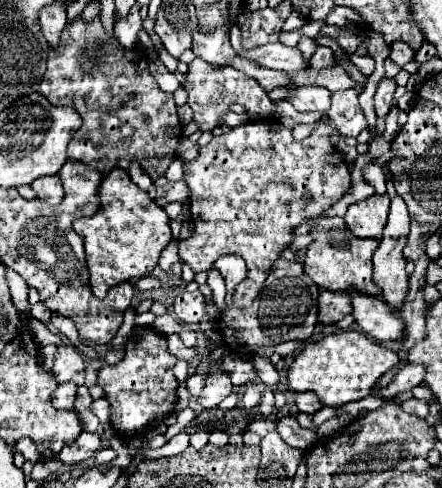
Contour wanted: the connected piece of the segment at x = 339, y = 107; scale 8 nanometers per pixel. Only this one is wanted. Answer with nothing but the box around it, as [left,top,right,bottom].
[327,89,367,137]

